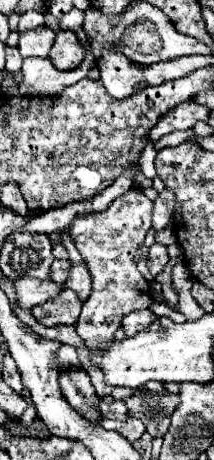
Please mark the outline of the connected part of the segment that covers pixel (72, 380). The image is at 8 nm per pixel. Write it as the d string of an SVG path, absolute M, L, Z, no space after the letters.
M63 368L59 374L59 384L73 408L77 408L89 422L99 424L103 418L93 408L99 404L99 396L95 394L95 388L91 384L91 378L81 368Z

